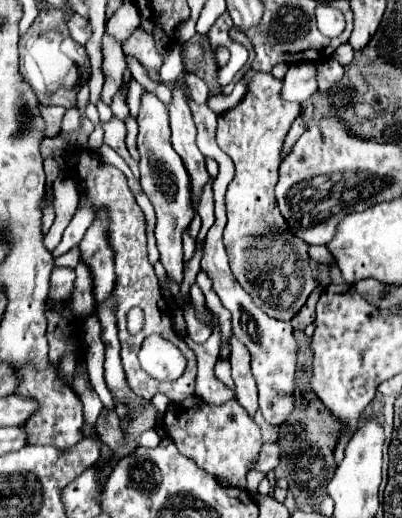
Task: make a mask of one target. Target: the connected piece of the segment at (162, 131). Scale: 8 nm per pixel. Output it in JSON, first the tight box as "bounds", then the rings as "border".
{"bounds":[137,92,195,284],"border":[[[143,92],[141,106],[137,114],[139,122],[139,170],[141,170],[141,188],[151,200],[157,214],[155,238],[161,252],[161,264],[167,270],[169,280],[181,284],[183,280],[183,248],[181,248],[181,232],[187,228],[189,220],[193,220],[195,210],[189,204],[189,186],[187,186],[187,170],[179,158],[179,154],[171,146],[171,130],[169,130],[169,112],[167,106],[153,94]]]}

